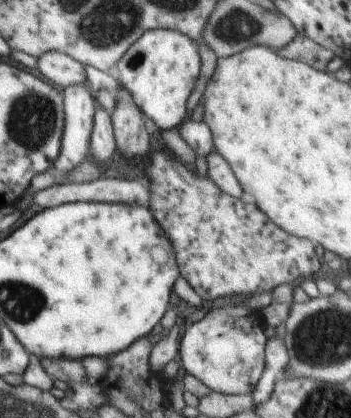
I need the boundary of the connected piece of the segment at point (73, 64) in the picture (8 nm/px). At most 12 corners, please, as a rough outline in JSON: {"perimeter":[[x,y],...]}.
{"perimeter":[[60,51],[38,57],[43,79],[64,88],[85,85],[84,64]]}

